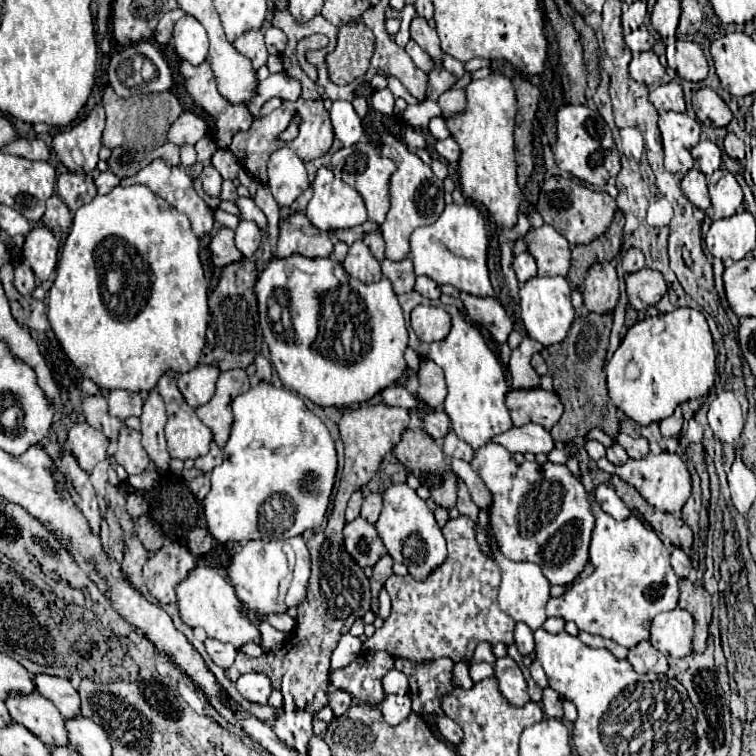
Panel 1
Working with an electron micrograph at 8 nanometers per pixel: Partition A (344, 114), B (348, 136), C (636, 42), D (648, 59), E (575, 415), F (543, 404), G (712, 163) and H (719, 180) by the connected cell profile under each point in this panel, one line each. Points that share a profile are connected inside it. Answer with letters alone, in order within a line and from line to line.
A B
C
D
E
F
G
H

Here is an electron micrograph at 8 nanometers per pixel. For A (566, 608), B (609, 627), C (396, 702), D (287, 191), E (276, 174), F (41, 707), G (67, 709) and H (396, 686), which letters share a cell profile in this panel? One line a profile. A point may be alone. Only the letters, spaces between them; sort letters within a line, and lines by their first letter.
A B
C
D E
F
G
H

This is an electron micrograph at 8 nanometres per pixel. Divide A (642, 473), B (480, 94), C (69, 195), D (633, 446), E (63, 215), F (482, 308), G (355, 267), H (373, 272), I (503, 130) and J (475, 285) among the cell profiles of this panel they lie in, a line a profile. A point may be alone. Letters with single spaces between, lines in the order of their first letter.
A
B I
C
D
E
F
G H
J

